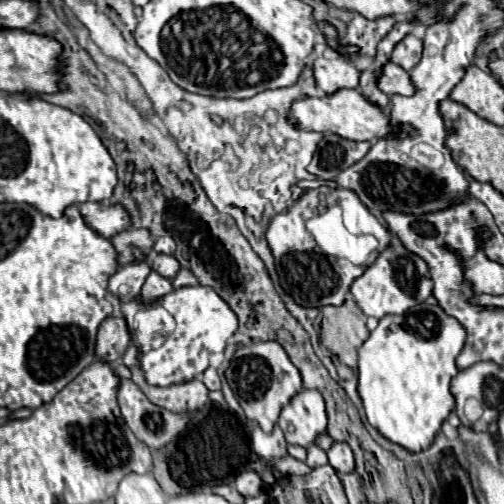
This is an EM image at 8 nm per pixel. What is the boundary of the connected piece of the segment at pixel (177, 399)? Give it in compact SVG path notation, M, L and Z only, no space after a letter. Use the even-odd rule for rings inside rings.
M133 365L129 369L133 373L131 381L147 395L147 399L171 413L179 413L179 415L195 413L203 409L209 401L209 389L201 379L193 379L189 383L171 385L171 387L153 387L153 385L147 385L139 365Z

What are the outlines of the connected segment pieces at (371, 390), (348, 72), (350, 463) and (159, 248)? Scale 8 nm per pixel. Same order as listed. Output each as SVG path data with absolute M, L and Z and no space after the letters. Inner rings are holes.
M415 305L403 315L385 315L377 329L359 349L359 395L365 405L367 421L389 441L401 445L409 453L429 449L433 437L443 421L455 409L455 395L451 395L451 379L459 373L455 359L465 343L463 325L449 317L439 305Z
M319 41L315 45L315 61L313 61L313 73L317 87L321 87L325 93L335 93L339 89L357 89L361 71L353 67L345 57L329 49L325 41Z
M333 443L331 449L327 451L327 457L329 457L329 465L337 473L349 475L355 471L355 455L347 443Z
M157 237L153 249L155 249L157 253L167 253L167 255L171 255L171 253L175 253L175 241L173 241L171 237Z

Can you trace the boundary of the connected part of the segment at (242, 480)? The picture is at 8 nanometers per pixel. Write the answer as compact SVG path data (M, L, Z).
M243 471L237 475L237 491L243 497L257 497L263 491L263 483L261 477L255 471Z

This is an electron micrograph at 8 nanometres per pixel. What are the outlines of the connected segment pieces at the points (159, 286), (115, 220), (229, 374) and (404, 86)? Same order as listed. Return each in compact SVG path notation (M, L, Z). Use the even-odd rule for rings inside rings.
M151 271L151 273L149 273L149 277L147 277L147 279L145 279L145 283L143 283L141 297L143 297L143 301L145 301L145 303L151 303L151 301L161 299L163 295L167 295L171 289L173 289L173 285L171 285L171 281L169 281L169 279L161 277L157 271Z
M83 203L79 211L85 223L101 237L111 239L119 231L129 227L129 215L121 205L107 205L107 203Z
M253 341L253 345L239 345L233 355L231 367L225 371L225 377L245 415L249 419L255 419L267 433L277 423L277 417L289 403L289 399L303 389L301 373L277 341Z
M391 61L383 69L383 75L379 79L379 89L383 93L387 93L389 97L391 95L405 95L405 97L409 97L409 95L415 93L415 87L411 83L409 73L403 71L399 65L395 65Z

